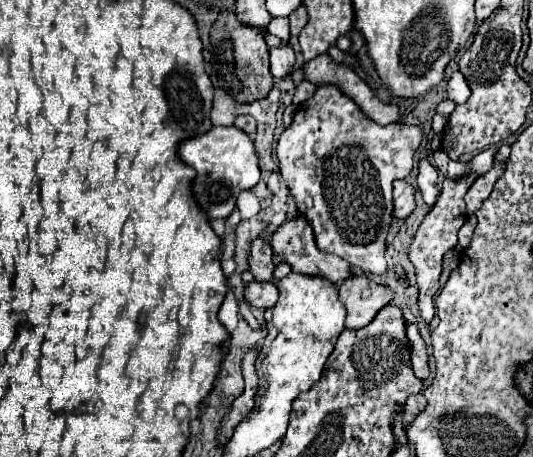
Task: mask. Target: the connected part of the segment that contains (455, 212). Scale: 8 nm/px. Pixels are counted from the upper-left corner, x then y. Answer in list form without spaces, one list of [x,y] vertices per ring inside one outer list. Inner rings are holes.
[[[466,173],[458,179],[444,179],[444,187],[442,193],[438,197],[438,203],[432,207],[432,211],[424,217],[422,225],[418,227],[418,233],[414,235],[412,247],[410,247],[410,261],[416,267],[416,277],[418,277],[418,287],[420,287],[420,297],[418,297],[418,307],[420,307],[420,315],[426,323],[430,323],[430,319],[434,317],[436,309],[434,309],[434,297],[440,291],[438,279],[442,273],[442,259],[444,255],[454,249],[454,245],[458,243],[458,229],[466,223],[466,205],[464,205],[464,195],[470,189],[470,185],[476,181],[476,173]]]

